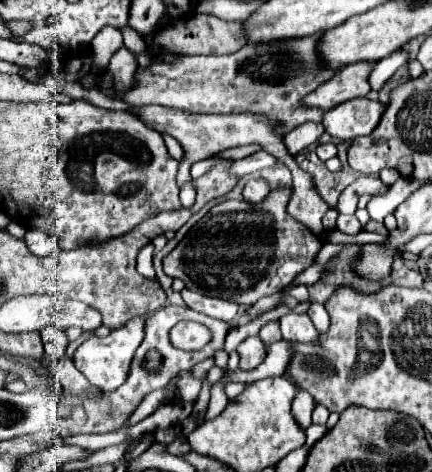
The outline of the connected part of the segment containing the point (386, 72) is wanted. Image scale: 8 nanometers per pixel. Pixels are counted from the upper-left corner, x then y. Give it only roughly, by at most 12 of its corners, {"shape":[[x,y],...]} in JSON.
{"shape":[[404,50],[378,60],[370,74],[372,90],[380,90],[408,62]]}

